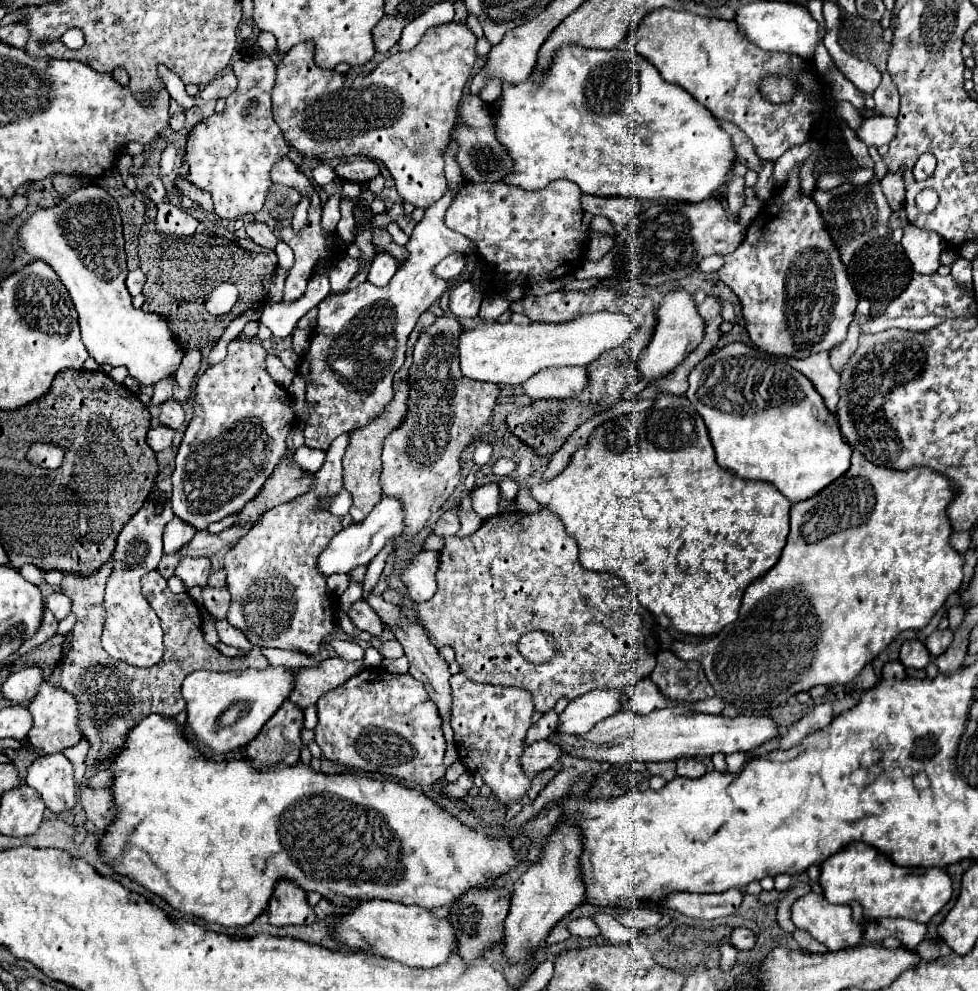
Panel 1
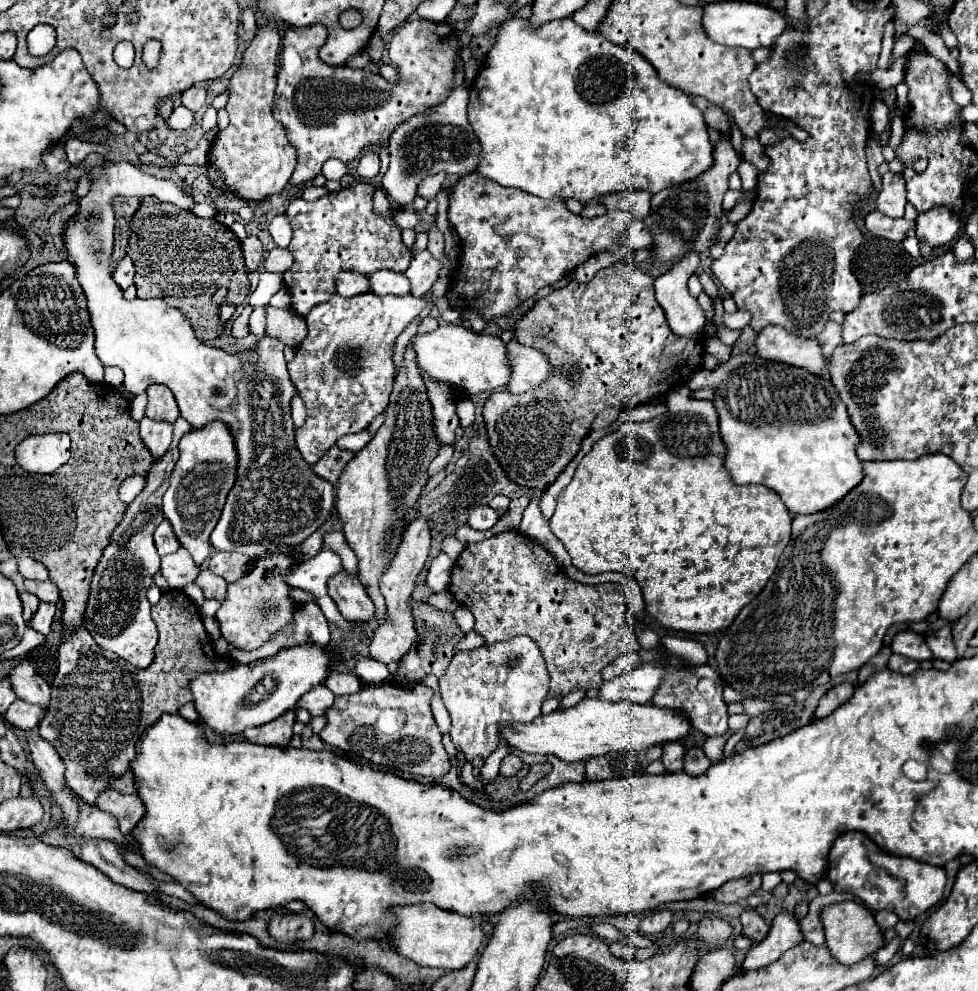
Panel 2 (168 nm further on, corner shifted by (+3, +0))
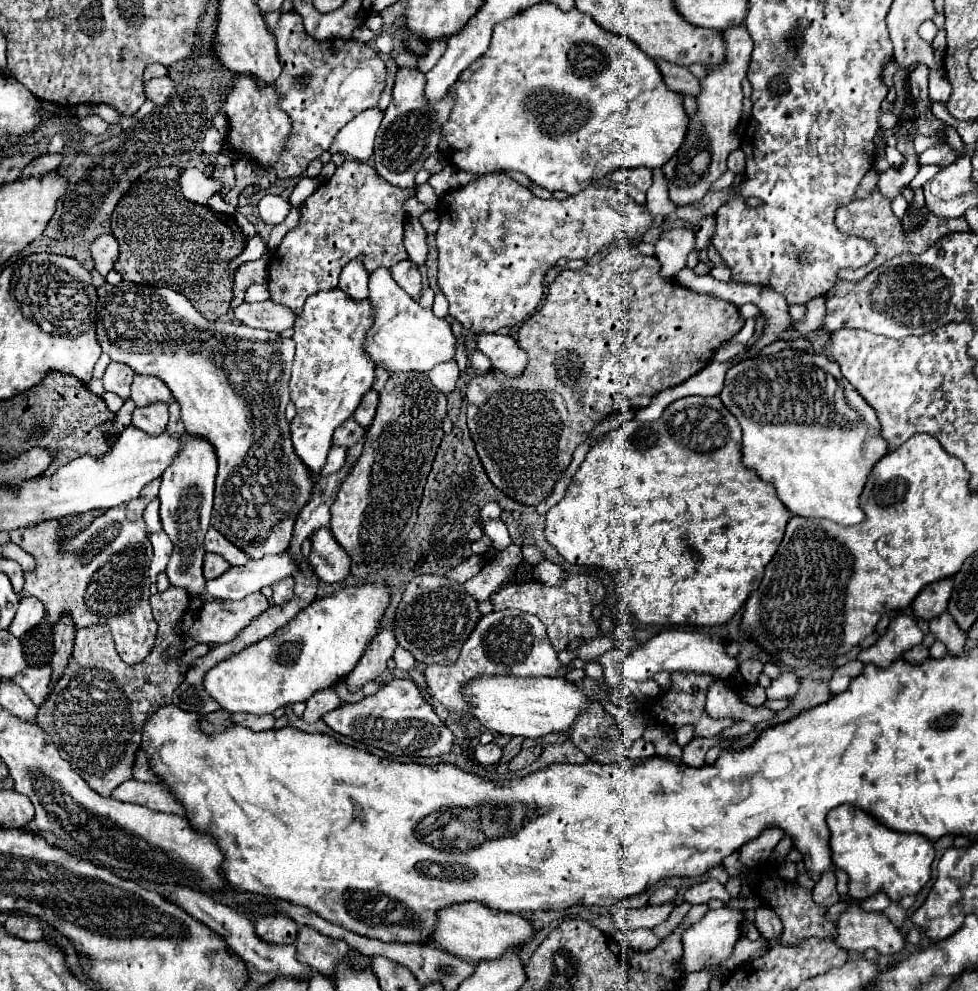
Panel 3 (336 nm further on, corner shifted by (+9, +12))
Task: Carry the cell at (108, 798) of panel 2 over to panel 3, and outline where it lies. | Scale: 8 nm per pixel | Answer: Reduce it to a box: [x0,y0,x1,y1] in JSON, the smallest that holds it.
[111,779,187,817]

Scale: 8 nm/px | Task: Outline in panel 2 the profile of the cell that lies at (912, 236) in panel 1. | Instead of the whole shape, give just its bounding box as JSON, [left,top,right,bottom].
[917,207,961,247]

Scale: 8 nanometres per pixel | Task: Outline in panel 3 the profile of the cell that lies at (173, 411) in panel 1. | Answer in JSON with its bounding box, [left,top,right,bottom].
[131,375,173,405]

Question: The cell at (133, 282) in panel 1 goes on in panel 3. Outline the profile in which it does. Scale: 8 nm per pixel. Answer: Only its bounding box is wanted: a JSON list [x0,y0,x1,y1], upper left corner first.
[91,233,119,277]

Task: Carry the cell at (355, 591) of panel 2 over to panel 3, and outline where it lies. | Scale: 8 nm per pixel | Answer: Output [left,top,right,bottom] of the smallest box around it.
[309,527,349,583]

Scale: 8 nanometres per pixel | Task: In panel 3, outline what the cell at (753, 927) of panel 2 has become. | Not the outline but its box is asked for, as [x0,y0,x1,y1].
[755,905,783,941]

